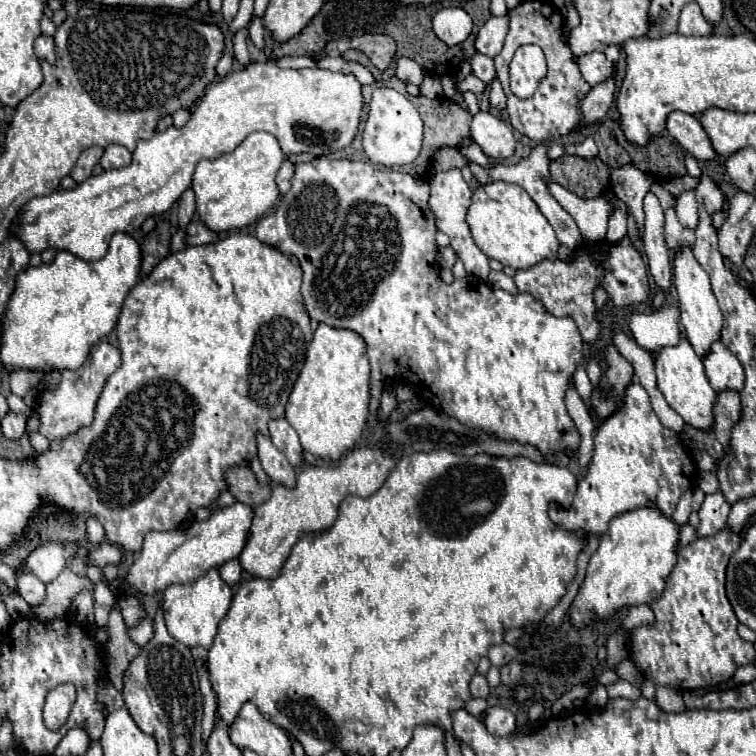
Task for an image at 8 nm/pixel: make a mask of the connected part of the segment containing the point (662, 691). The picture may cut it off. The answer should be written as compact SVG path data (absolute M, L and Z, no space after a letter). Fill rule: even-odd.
M657 688L657 704L663 712L683 712L685 710L685 702L683 696L675 690L675 688Z

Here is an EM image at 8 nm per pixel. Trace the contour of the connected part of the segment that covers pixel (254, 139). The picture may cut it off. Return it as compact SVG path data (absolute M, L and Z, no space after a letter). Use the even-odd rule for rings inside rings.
M253 132L233 152L213 160L201 160L193 174L193 190L201 220L215 232L229 232L255 224L279 198L275 176L283 160L285 154L281 152L279 140L269 132Z

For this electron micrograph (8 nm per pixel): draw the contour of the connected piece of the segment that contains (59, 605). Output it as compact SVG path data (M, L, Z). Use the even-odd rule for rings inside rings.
M65 568L61 576L47 586L45 602L33 608L33 616L41 622L67 616L71 608L71 600L81 590L93 590L93 584L85 576L77 576L69 568Z

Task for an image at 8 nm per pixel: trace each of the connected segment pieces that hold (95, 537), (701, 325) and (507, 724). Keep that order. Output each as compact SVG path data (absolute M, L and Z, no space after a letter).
M91 516L91 518L87 520L87 540L89 540L91 544L95 544L95 546L97 546L97 544L101 544L101 542L105 540L103 536L105 536L103 526L101 526L101 524Z
M683 246L677 250L675 260L673 260L673 274L675 274L675 288L679 296L679 310L681 310L681 324L685 328L685 334L695 348L699 356L705 356L715 340L721 338L721 328L723 328L723 318L721 310L717 306L717 300L711 292L709 286L709 276L701 268L701 264L695 260L691 246Z
M489 706L485 710L485 728L493 736L511 736L515 730L515 716L511 710L501 708L501 706Z

